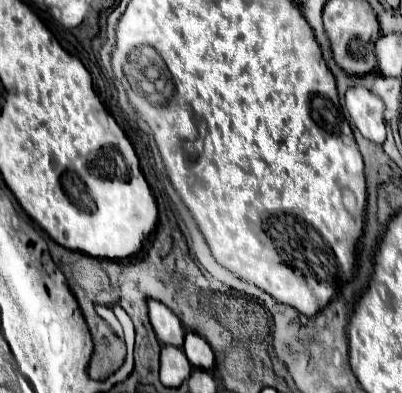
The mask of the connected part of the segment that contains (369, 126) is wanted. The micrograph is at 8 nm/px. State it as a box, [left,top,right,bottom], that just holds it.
[346,87,386,145]

